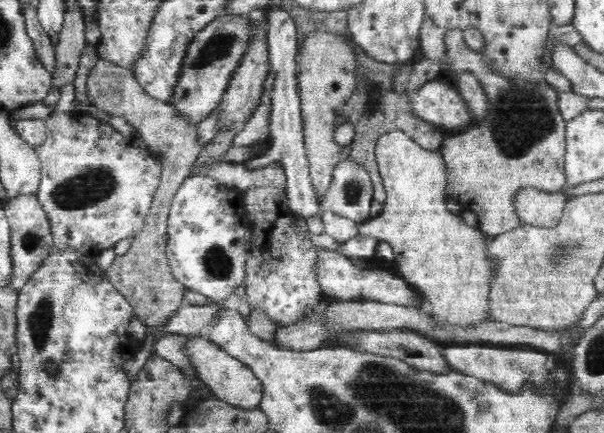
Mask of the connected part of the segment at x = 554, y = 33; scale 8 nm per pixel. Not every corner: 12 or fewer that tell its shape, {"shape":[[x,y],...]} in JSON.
{"shape":[[552,24],[538,58],[541,72],[556,69],[557,48],[581,43],[571,24]]}

